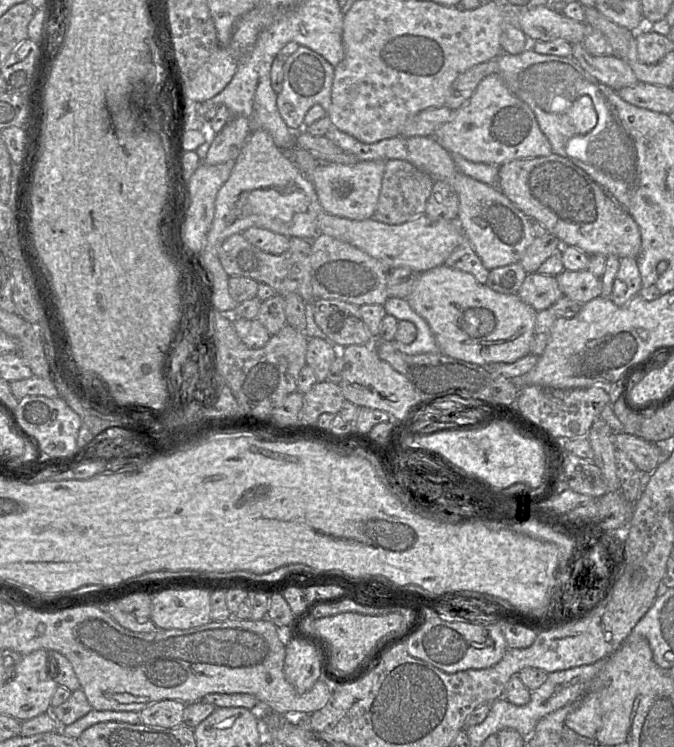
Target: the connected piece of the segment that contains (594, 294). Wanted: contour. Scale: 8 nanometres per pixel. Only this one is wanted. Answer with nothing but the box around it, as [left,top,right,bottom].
[555,269,602,303]

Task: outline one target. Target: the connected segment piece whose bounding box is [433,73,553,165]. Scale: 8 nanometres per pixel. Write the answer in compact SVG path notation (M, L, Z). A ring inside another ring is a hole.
M497 73L486 76L470 99L453 111L450 119L437 128L433 137L450 154L478 163L502 165L511 160L553 153L529 105L515 96Z

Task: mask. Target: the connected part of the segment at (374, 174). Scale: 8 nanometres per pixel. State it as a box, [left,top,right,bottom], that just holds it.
[308,161,386,220]

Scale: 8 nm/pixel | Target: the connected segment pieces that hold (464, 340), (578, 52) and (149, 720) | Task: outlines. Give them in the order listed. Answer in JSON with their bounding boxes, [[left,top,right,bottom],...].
[[406,264,537,366],[571,43,638,91],[139,700,186,728]]

